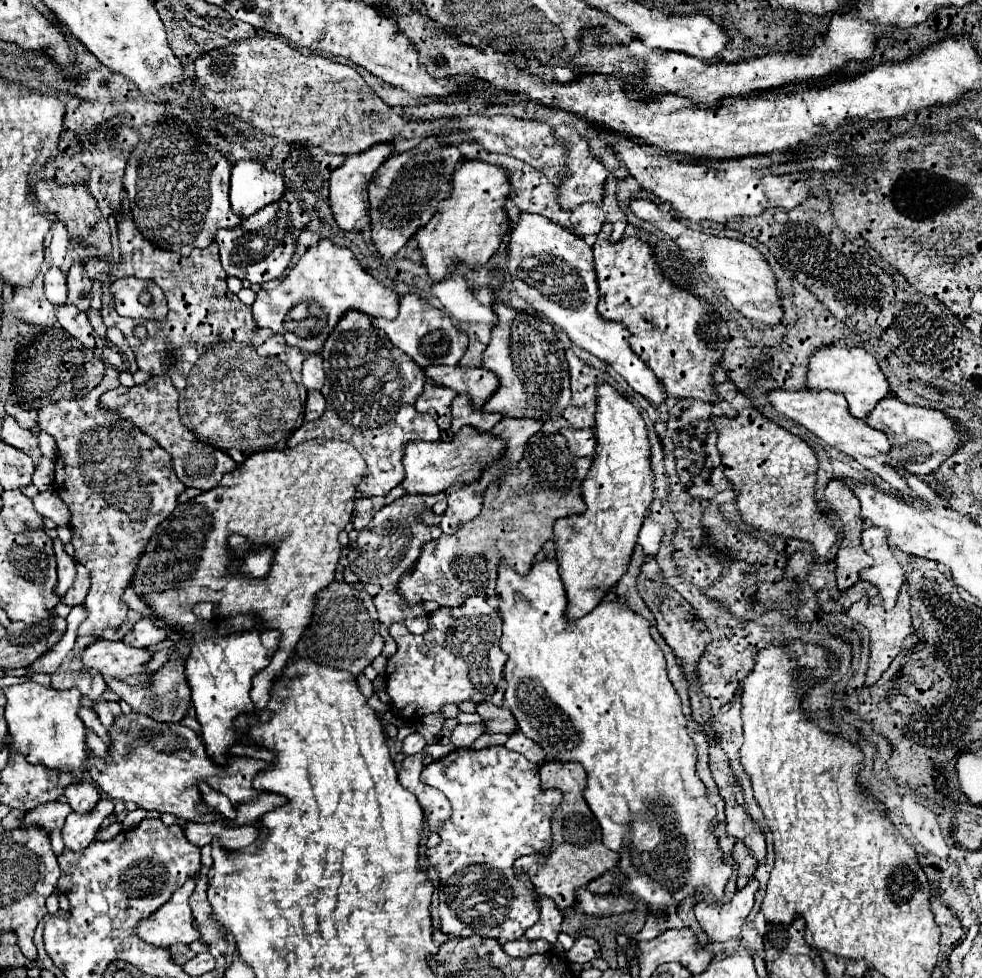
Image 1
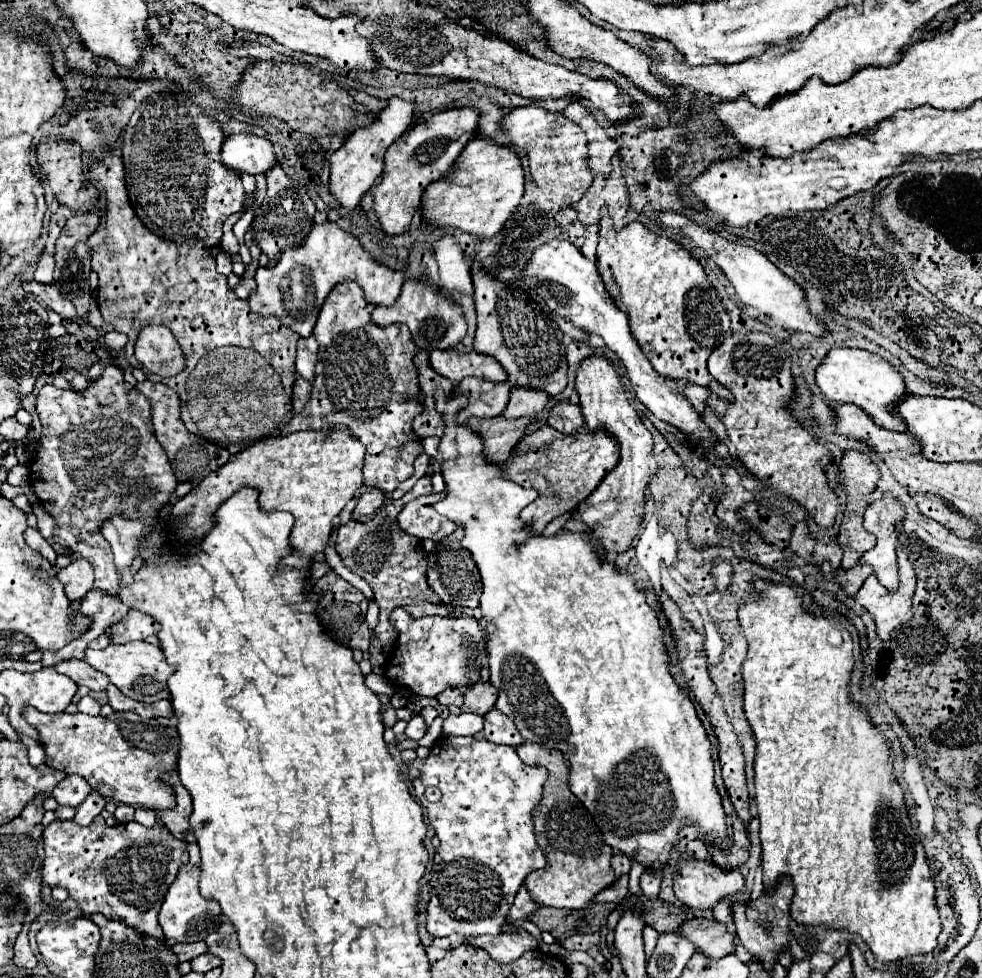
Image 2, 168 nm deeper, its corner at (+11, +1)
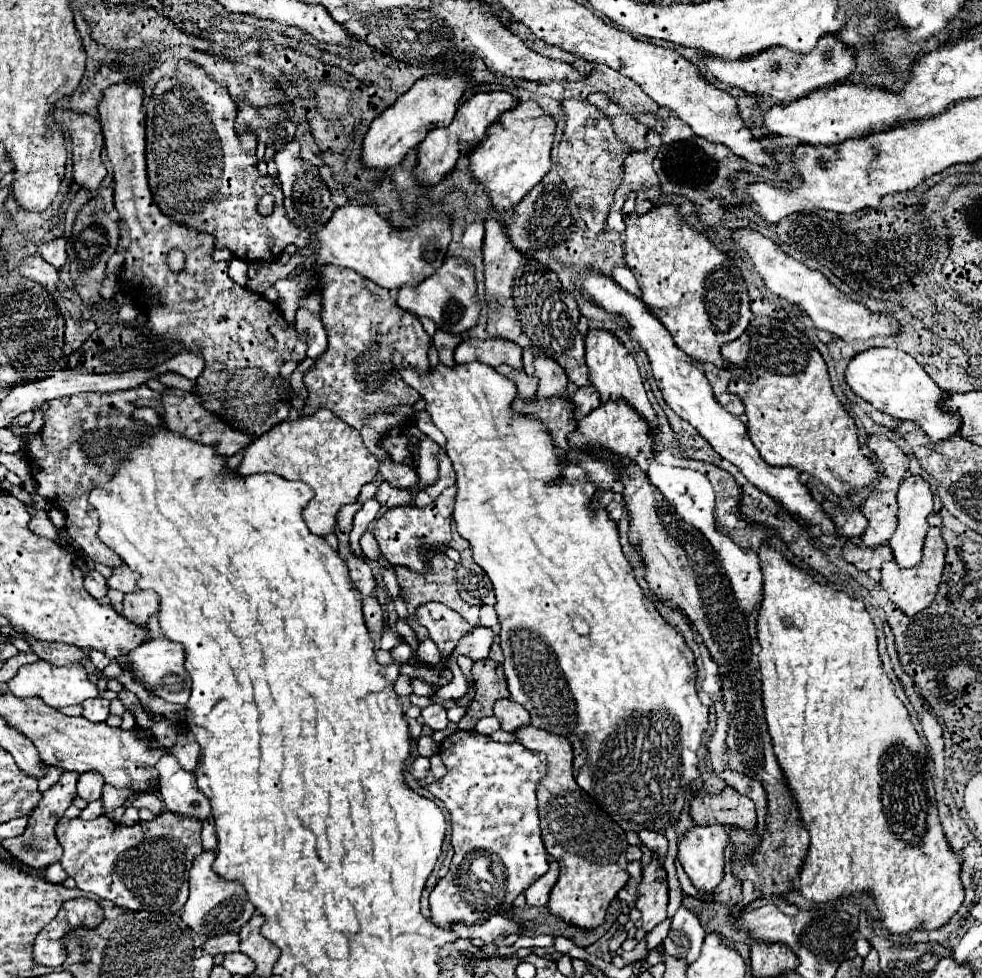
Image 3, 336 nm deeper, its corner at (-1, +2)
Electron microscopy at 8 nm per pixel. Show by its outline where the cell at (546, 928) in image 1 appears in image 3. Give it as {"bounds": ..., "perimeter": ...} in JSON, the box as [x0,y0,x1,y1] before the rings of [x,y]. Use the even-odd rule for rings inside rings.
{"bounds":[524,859,558,907],"perimeter":[[[550,859],[548,873],[542,875],[536,883],[532,883],[532,887],[528,887],[528,891],[524,893],[526,905],[528,907],[544,907],[548,903],[548,895],[550,895],[550,889],[554,887],[556,879],[558,879],[558,867],[556,867],[556,861]]]}

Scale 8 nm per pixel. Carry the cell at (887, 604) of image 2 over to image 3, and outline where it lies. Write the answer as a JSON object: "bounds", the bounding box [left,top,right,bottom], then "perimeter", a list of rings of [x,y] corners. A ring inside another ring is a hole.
{"bounds":[880,513,946,617],"perimeter":[[[934,513],[928,517],[928,523],[930,523],[930,531],[926,535],[926,541],[924,541],[924,555],[922,555],[922,561],[918,567],[914,569],[898,569],[894,561],[890,563],[884,563],[882,565],[882,579],[880,579],[880,585],[882,589],[888,593],[890,601],[902,609],[902,613],[906,617],[914,617],[916,613],[924,611],[932,601],[934,601],[934,595],[938,591],[938,583],[940,583],[940,577],[942,577],[942,569],[944,569],[944,553],[946,553],[946,545],[942,541],[942,535],[940,535],[940,529],[942,529],[942,519]]]}

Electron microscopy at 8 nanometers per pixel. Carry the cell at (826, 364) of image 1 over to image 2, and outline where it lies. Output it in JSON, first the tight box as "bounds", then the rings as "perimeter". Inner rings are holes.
{"bounds":[816,348,908,432],"perimeter":[[[834,348],[818,366],[816,370],[816,384],[824,392],[826,398],[846,404],[856,404],[864,412],[870,414],[870,418],[896,432],[908,432],[904,426],[904,420],[896,416],[896,404],[904,400],[906,396],[906,384],[902,374],[884,358],[878,354],[872,354],[868,350],[854,350],[854,348]]]}

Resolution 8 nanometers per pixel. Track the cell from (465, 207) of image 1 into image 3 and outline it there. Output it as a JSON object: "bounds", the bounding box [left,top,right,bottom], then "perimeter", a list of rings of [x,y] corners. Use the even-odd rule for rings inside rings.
{"bounds":[468,103,554,213],"perimeter":[[[520,103],[512,111],[506,111],[500,117],[500,121],[490,125],[488,131],[486,131],[484,141],[480,141],[468,153],[468,169],[484,185],[484,191],[490,197],[490,203],[498,213],[506,213],[506,211],[514,209],[542,181],[542,177],[548,173],[552,135],[554,135],[554,121],[544,117],[536,103]]]}

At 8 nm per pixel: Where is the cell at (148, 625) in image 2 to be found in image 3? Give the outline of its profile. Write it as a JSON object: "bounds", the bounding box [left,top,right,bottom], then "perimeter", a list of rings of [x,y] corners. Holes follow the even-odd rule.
{"bounds":[122,591,160,627],"perimeter":[[[134,591],[134,593],[128,593],[124,597],[124,609],[122,609],[122,615],[134,623],[134,625],[140,625],[144,627],[146,621],[152,617],[152,615],[158,615],[160,611],[160,597],[154,593],[154,591]]]}

